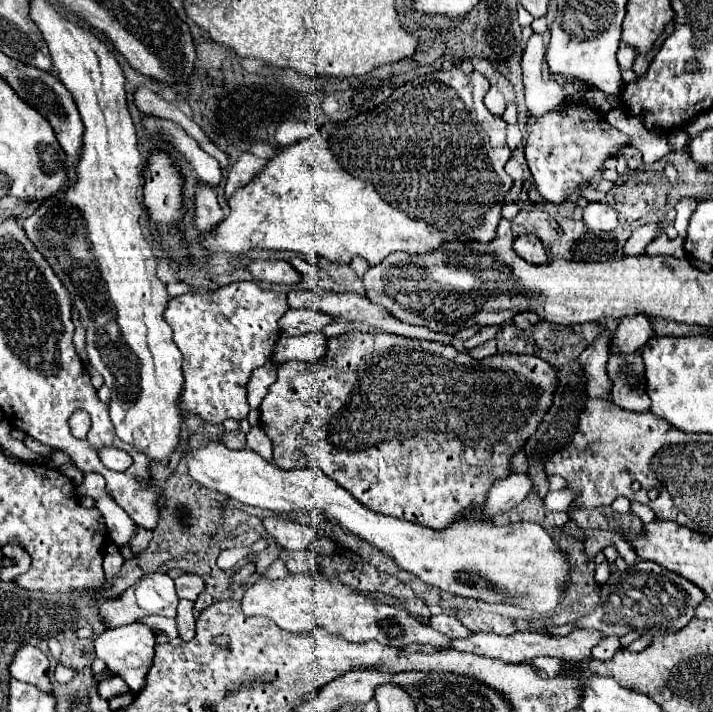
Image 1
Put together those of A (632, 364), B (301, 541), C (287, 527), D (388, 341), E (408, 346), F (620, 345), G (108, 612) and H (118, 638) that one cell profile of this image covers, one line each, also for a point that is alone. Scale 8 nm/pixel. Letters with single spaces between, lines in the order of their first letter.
A
B C
D E
F
G
H

